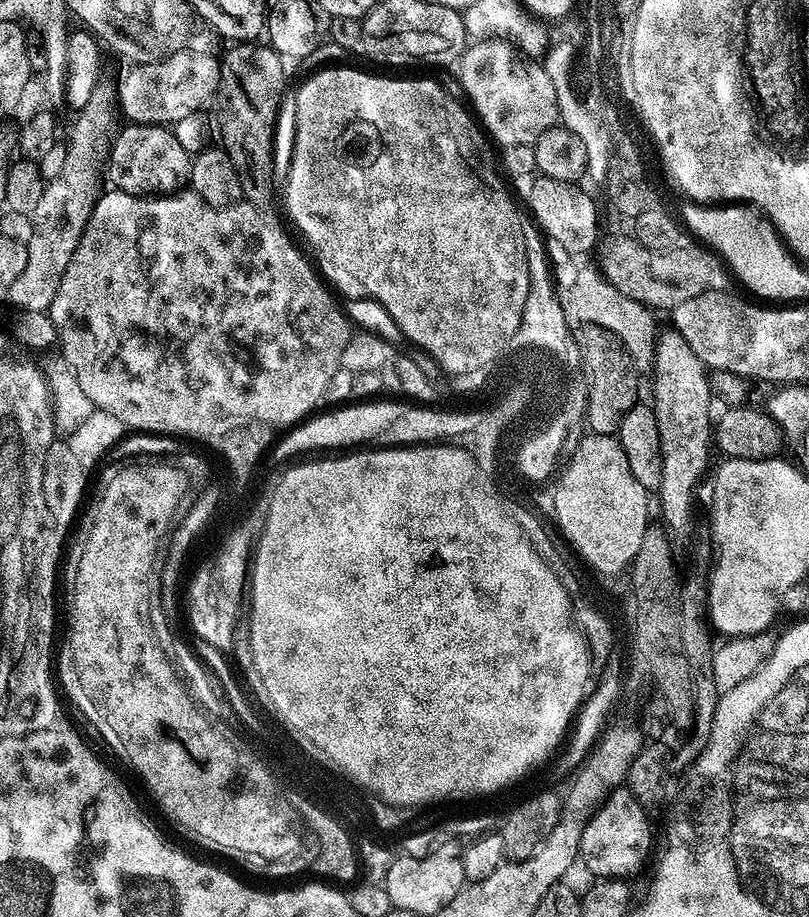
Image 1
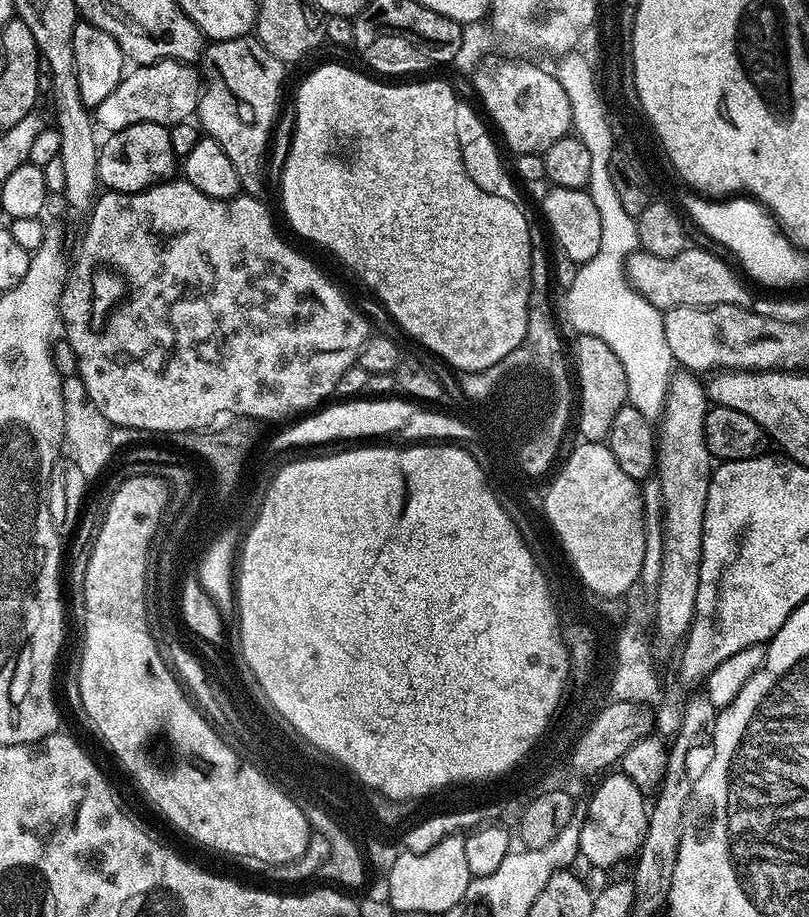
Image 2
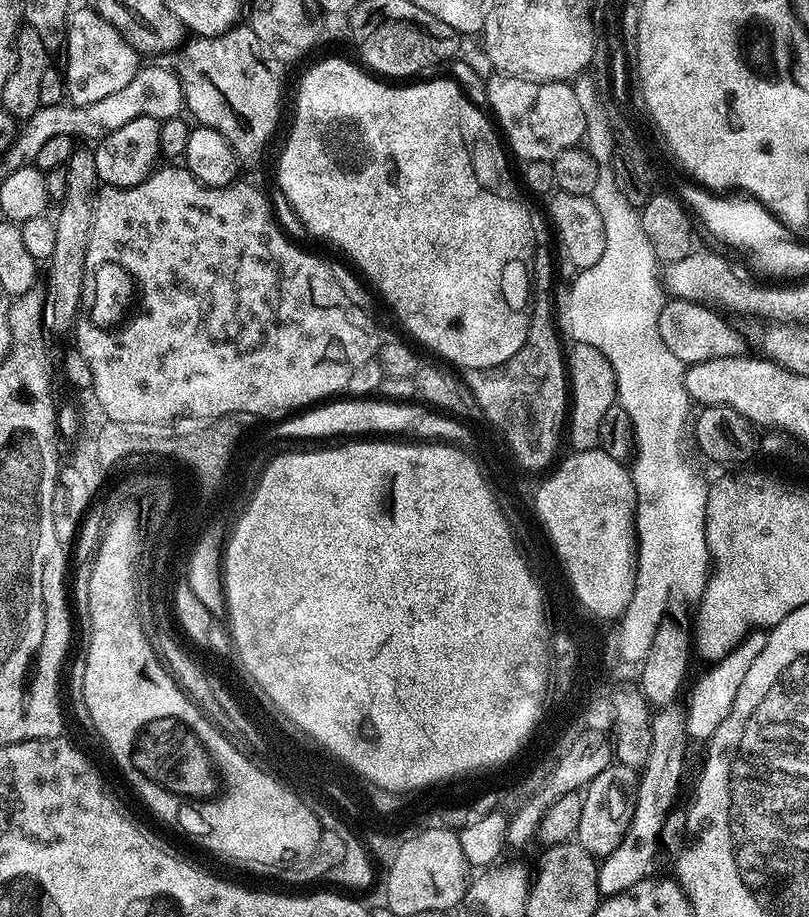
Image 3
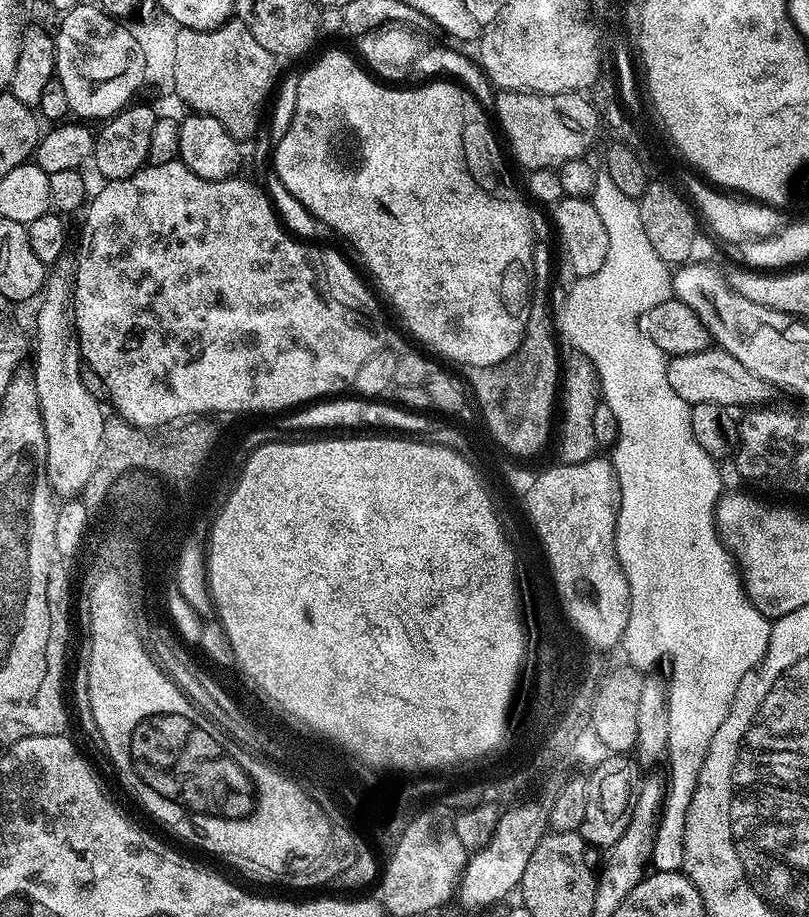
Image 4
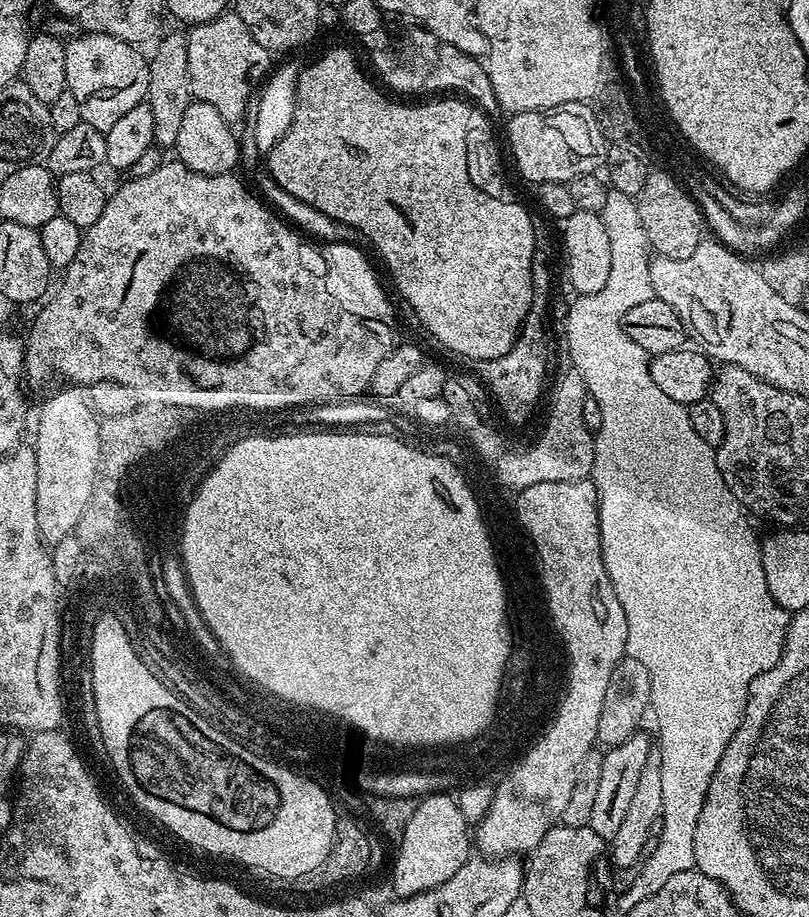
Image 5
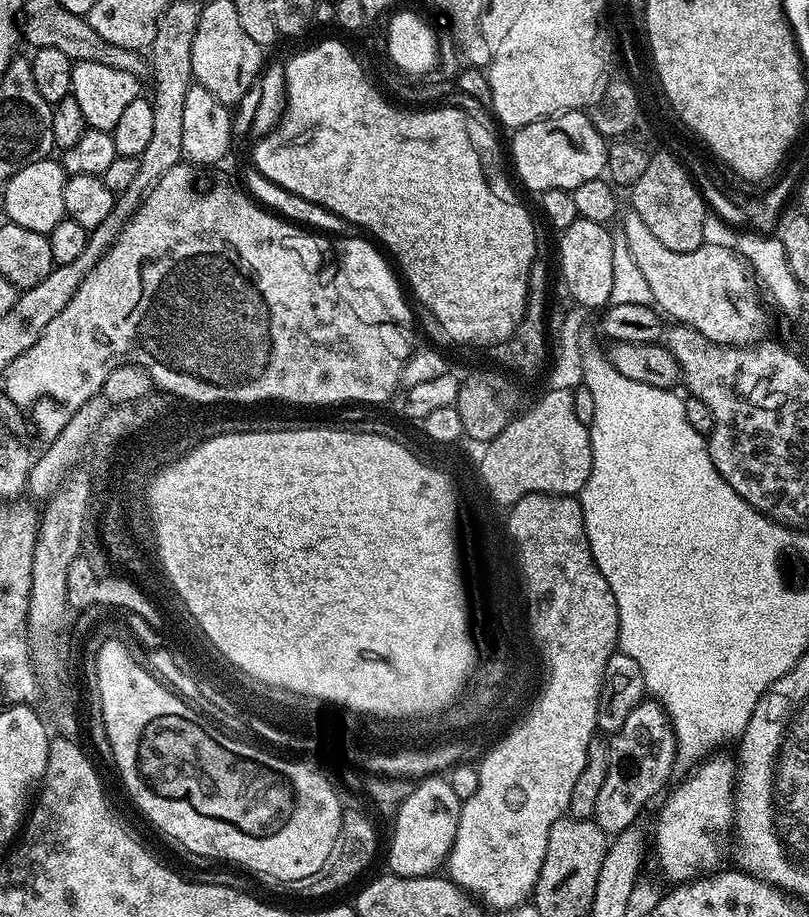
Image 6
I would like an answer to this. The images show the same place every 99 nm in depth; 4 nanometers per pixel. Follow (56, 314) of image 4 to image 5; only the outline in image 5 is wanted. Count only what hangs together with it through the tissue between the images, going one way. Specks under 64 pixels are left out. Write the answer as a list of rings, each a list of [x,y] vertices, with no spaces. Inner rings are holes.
[[[64,386],[61,392],[56,392],[40,410],[40,421],[36,424],[36,444],[34,443],[34,451],[36,454],[36,473],[38,474],[38,490],[36,491],[36,517],[38,518],[38,530],[40,538],[45,545],[53,546],[62,542],[67,536],[73,535],[75,527],[78,524],[78,518],[81,517],[81,509],[84,509],[88,501],[88,488],[92,488],[92,468],[96,468],[96,448],[99,446],[99,424],[100,420],[96,412],[93,411],[92,405],[89,403],[89,397],[85,395],[79,387]]]

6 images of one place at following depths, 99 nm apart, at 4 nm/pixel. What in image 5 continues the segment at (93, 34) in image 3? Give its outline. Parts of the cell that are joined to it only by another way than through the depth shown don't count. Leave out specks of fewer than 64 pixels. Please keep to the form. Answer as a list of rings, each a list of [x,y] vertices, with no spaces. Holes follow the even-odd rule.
[[[91,30],[85,36],[73,35],[64,45],[66,50],[66,91],[74,94],[74,99],[82,109],[83,123],[94,126],[99,132],[108,132],[118,118],[123,118],[134,106],[145,103],[150,86],[149,57],[143,56],[141,49],[134,44],[127,44],[110,34]]]

